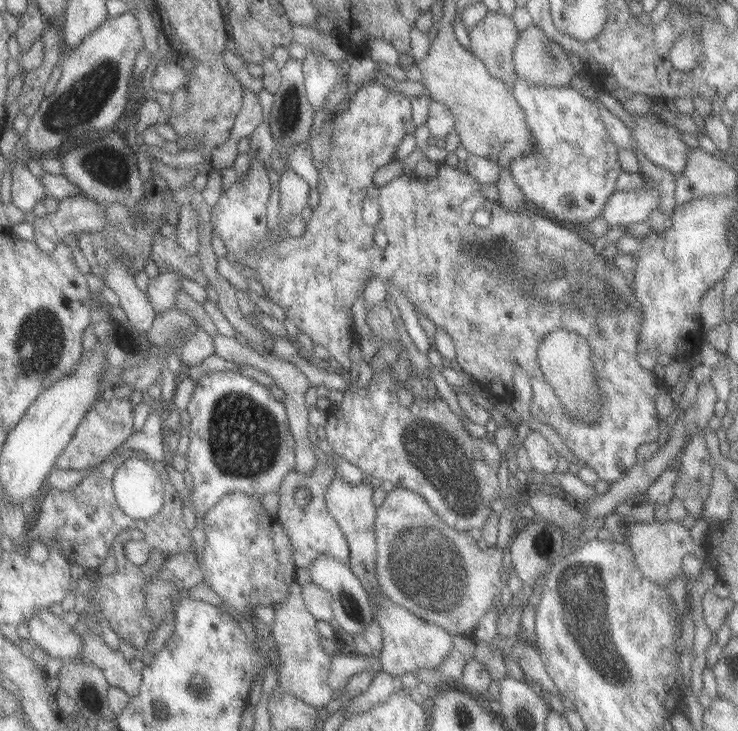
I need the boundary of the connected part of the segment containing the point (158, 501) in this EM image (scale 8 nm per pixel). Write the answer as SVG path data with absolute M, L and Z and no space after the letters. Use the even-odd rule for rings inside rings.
M126 458L112 476L114 501L129 518L150 519L162 507L163 481L148 460Z

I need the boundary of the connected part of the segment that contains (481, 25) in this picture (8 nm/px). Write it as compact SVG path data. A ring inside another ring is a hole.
M486 12L483 19L469 30L468 50L483 63L493 78L511 85L517 77L512 65L517 35L518 30L510 17L499 12Z

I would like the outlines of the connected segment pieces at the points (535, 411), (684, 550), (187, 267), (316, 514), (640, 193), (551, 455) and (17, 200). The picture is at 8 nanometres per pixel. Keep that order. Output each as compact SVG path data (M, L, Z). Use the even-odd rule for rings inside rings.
M372 81L371 83L363 84L363 86L359 87L357 91L355 91L355 95L353 95L353 99L348 102L346 105L346 108L340 112L340 114L335 115L334 119L332 120L332 137L330 140L330 145L331 145L331 150L330 150L330 160L326 162L326 164L322 164L320 168L317 168L318 171L318 181L317 181L317 192L319 195L319 203L317 203L317 206L312 208L311 211L311 217L309 218L309 221L305 224L304 231L300 234L300 236L297 236L295 238L293 237L287 237L284 238L283 240L273 244L269 245L269 242L266 242L264 240L264 236L266 235L266 218L264 215L264 210L265 210L265 203L266 199L268 198L269 194L269 186L263 186L263 180L257 180L257 162L255 162L254 158L250 158L250 165L249 168L246 170L246 172L243 174L243 178L240 178L229 188L226 190L222 190L221 194L219 195L219 198L216 200L215 204L210 207L210 225L212 228L212 236L216 236L221 240L223 243L223 246L225 247L225 250L228 254L231 254L235 257L237 257L241 264L245 266L245 271L248 270L251 275L254 275L256 278L257 282L261 284L261 287L263 288L264 292L264 297L266 297L267 300L271 301L274 303L274 305L281 309L283 311L285 320L289 322L290 324L293 324L295 326L295 329L298 332L301 332L304 336L307 336L309 340L311 340L312 345L321 345L324 349L327 350L329 357L333 358L337 363L340 364L341 368L344 371L344 374L347 373L348 369L351 366L350 361L347 359L347 356L349 355L349 350L354 347L353 343L353 334L350 327L351 327L351 308L353 306L353 301L355 301L355 298L357 298L357 294L362 294L363 288L365 288L365 283L369 282L371 278L378 278L379 281L383 283L393 283L393 286L397 286L399 290L401 290L401 294L407 298L407 301L409 301L409 304L413 306L413 310L415 312L419 312L421 315L426 317L429 322L431 322L431 325L434 324L435 328L440 328L443 332L445 332L449 337L451 338L453 342L453 347L455 347L455 361L457 361L457 364L459 365L459 368L463 373L470 378L474 380L475 383L478 384L479 387L484 389L485 394L505 394L505 390L507 388L511 388L512 386L512 375L513 375L513 369L515 369L515 365L527 375L527 380L528 383L530 384L530 389L532 390L532 399L530 400L530 407L529 407L529 413L530 416L533 416L535 420L539 420L539 422L543 422L543 424L547 424L555 433L557 433L557 436L559 436L559 439L561 439L562 444L567 447L567 450L579 461L582 462L582 465L584 466L589 466L591 470L595 471L595 474L597 474L598 478L598 484L603 487L603 486L608 486L612 482L615 482L617 479L621 478L624 473L631 468L637 461L635 460L635 450L637 450L637 447L641 445L642 443L651 443L655 442L656 439L659 436L659 418L660 414L656 410L655 404L657 403L656 400L656 394L658 391L658 383L659 380L653 376L652 373L647 372L643 368L641 368L637 362L637 356L636 356L636 348L637 348L637 330L639 330L639 324L641 324L641 307L639 307L639 302L635 301L635 297L633 297L633 293L631 293L631 286L630 283L627 280L627 277L623 277L622 274L612 265L612 262L607 263L603 259L603 256L601 253L595 253L593 251L593 247L591 246L593 237L589 236L588 233L583 232L583 229L578 228L575 225L572 224L557 224L556 221L552 221L549 218L539 218L539 214L537 211L533 211L530 208L524 209L524 210L518 210L518 212L509 212L508 210L505 210L497 201L490 201L489 199L486 199L484 196L484 193L482 193L480 189L480 184L478 182L475 182L466 172L459 172L457 171L456 168L450 167L446 165L445 163L441 162L438 163L438 171L436 173L435 178L423 178L420 179L419 181L411 181L411 179L403 177L401 174L398 175L398 178L395 178L393 180L390 180L387 182L387 184L384 184L383 186L375 187L374 184L372 183L372 173L375 172L380 166L385 166L386 164L389 164L391 161L395 160L394 159L394 152L396 150L397 145L405 136L405 134L413 133L414 128L416 127L414 123L411 120L411 107L409 104L409 99L405 98L405 96L401 96L401 94L395 94L393 90L387 90L385 86L381 86L381 84L376 83L375 81ZM475 210L487 210L490 214L490 221L486 227L480 228L472 224L471 222L471 216ZM375 232L381 232L383 234L383 238L387 240L385 242L385 246L379 247L377 244L375 244L375 238L373 238L373 234ZM561 328L562 330L567 330L567 331L573 331L574 334L581 335L583 339L586 340L587 346L591 348L591 365L593 365L593 375L595 375L595 382L596 382L596 391L598 392L598 407L597 412L597 420L595 422L579 422L579 420L571 420L571 418L567 418L567 413L564 411L564 408L561 406L561 403L553 398L554 397L554 392L552 391L552 388L547 384L547 381L545 378L543 378L543 374L539 372L539 366L536 364L536 356L535 356L535 348L537 347L537 343L539 343L540 339L543 339L543 336L547 335L549 332L557 332L557 330Z
M630 521L628 523L629 531L625 533L627 539L625 542L629 545L634 556L634 563L639 573L647 581L662 586L668 583L668 580L682 575L681 558L685 554L702 560L705 556L705 550L702 543L693 541L689 536L689 530L681 525L681 521L651 521L650 523L637 523Z
M159 231L152 234L149 261L156 265L159 273L176 272L201 287L209 286L201 272L199 259L189 256L175 241L166 239Z
M318 465L316 474L314 474L312 470L309 476L297 474L294 469L292 469L281 481L275 519L278 524L280 524L284 534L287 535L291 560L292 563L295 564L296 570L307 569L309 563L313 562L313 558L317 558L320 554L335 558L346 566L348 564L348 546L346 540L343 538L340 528L326 511L324 505L323 495L327 479L333 473L333 471L328 471L328 469L320 467L320 465ZM296 486L300 486L300 488L304 488L304 490L308 492L308 497L304 505L298 505L293 500L292 491Z
M645 178L644 187L639 190L613 191L601 209L600 216L607 226L627 226L644 222L656 208L658 192L654 182Z
M531 431L521 441L520 446L526 450L528 466L539 474L549 477L555 468L560 467L558 454L549 447L549 443L539 432Z
M13 154L12 157L15 158L13 163L11 163L11 185L10 185L10 197L11 203L15 205L21 212L28 213L32 210L33 206L42 202L46 197L46 192L44 191L43 185L39 182L38 178L35 178L27 169L26 165L18 160Z

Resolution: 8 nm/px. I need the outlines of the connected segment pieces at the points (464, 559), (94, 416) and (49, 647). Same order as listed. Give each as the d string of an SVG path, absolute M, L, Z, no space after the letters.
M399 487L387 491L381 505L376 508L373 530L378 592L396 605L440 626L451 635L465 636L471 634L477 621L489 610L501 611L504 608L506 588L499 573L503 550L496 546L481 550L465 531L459 532L444 525L418 494Z
M114 396L97 399L86 411L69 443L63 447L55 459L55 468L63 470L85 470L101 463L105 456L120 446L132 434L133 405Z
M47 609L35 611L26 622L28 639L34 642L50 659L59 658L62 661L71 660L81 648L81 639L74 634L72 627L63 622L62 616L55 616Z

